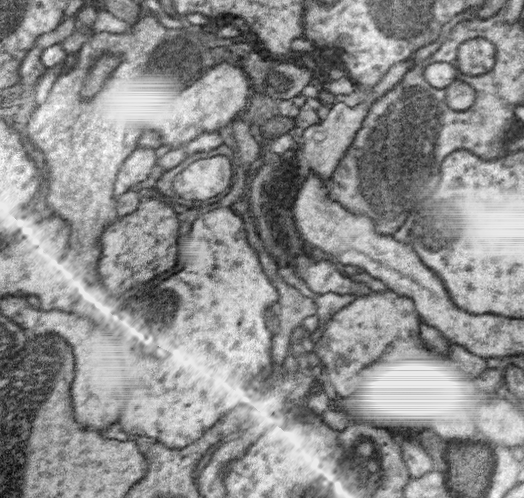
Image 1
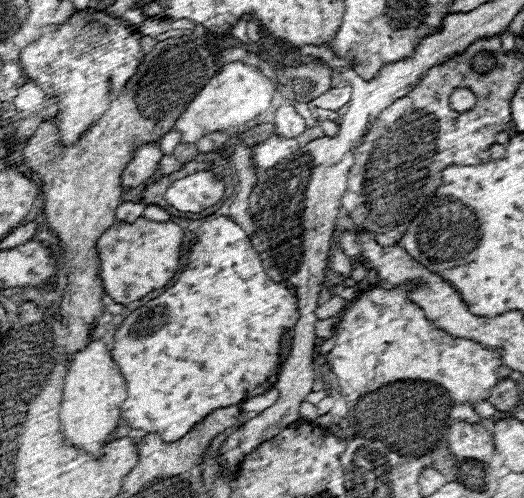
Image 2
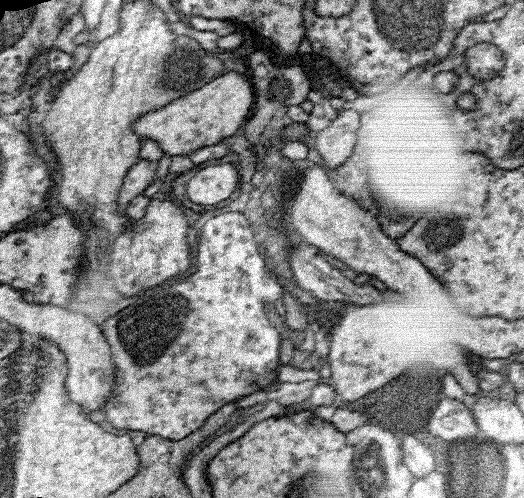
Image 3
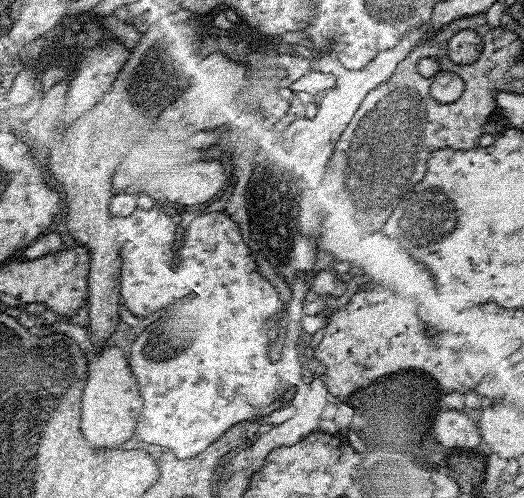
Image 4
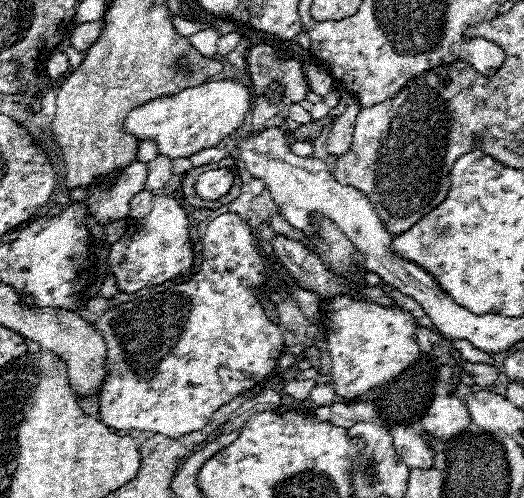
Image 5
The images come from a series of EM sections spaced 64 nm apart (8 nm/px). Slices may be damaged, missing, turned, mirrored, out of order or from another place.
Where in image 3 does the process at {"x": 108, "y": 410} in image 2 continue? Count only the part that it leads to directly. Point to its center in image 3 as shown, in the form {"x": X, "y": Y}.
{"x": 91, "y": 379}

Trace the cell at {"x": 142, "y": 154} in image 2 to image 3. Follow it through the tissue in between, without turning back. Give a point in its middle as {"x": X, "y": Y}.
{"x": 140, "y": 177}

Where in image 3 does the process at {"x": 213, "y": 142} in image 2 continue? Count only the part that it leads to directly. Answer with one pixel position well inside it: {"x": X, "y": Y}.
{"x": 212, "y": 152}

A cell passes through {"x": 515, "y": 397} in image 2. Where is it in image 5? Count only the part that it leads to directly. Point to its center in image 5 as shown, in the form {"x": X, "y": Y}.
{"x": 486, "y": 375}

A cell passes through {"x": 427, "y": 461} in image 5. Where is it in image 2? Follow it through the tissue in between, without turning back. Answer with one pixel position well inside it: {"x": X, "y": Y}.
{"x": 431, "y": 481}

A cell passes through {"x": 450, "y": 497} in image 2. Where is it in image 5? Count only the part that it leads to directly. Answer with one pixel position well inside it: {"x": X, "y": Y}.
{"x": 425, "y": 496}

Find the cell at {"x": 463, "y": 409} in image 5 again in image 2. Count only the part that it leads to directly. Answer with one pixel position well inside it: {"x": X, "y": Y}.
{"x": 469, "y": 442}

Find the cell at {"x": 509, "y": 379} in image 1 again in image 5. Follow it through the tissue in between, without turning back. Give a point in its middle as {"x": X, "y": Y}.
{"x": 518, "y": 367}

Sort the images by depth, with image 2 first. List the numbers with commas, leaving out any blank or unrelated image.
2, 4, 1, 3, 5

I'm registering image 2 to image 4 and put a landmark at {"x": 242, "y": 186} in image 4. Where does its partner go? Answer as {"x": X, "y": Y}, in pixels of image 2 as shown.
{"x": 251, "y": 191}

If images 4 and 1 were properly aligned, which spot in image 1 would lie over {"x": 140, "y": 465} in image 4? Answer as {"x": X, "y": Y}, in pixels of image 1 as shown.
{"x": 129, "y": 456}

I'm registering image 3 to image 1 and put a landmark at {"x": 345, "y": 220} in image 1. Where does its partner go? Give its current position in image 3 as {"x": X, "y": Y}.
{"x": 352, "y": 226}

